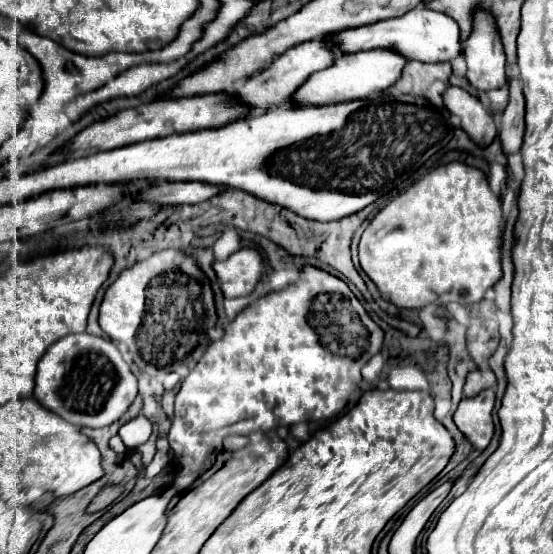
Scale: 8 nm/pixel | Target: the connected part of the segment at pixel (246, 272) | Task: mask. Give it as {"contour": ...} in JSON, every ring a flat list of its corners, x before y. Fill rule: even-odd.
{"contour":[[240,248,224,262,212,264,220,290,224,298,240,298,254,292,260,274,264,272,264,262,258,250]]}

